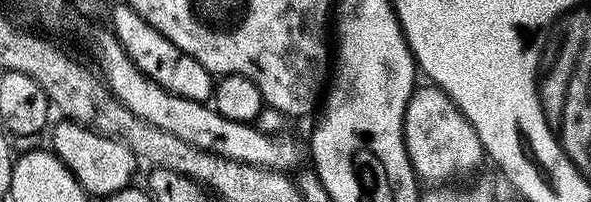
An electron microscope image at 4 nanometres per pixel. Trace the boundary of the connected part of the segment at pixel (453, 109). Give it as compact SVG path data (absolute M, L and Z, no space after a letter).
M420 84L413 89L404 113L404 143L417 179L424 181L425 178L428 184L451 183L451 178L460 178L478 169L480 161L486 158L484 146L470 120L466 120L451 96L435 84Z

